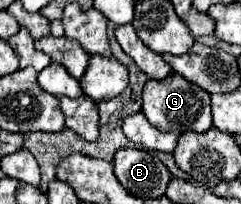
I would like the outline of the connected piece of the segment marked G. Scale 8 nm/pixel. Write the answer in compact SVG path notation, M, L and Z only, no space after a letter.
M171 72L163 80L147 80L143 88L143 114L163 132L207 132L211 124L211 98L199 86Z

